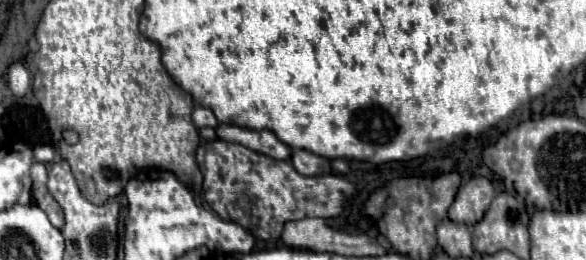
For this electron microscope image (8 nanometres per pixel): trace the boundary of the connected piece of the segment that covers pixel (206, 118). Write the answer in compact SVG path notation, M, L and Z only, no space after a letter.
M197 106L195 110L193 110L193 122L195 122L195 126L197 128L203 128L203 126L211 126L211 128L217 128L217 118L215 118L215 114L209 110L209 108L205 108L205 106Z

